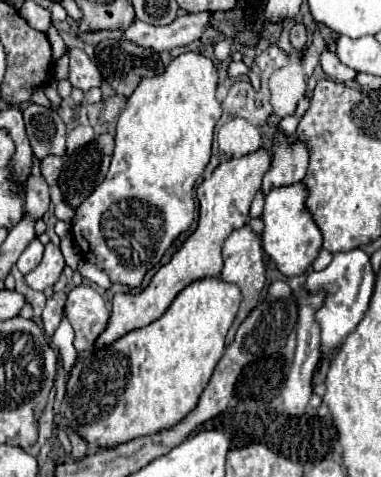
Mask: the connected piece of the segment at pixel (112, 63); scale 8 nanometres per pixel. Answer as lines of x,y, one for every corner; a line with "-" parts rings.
104,39
94,47
96,65
110,87
130,97
142,77
154,77
164,71
156,51
144,49
126,39

